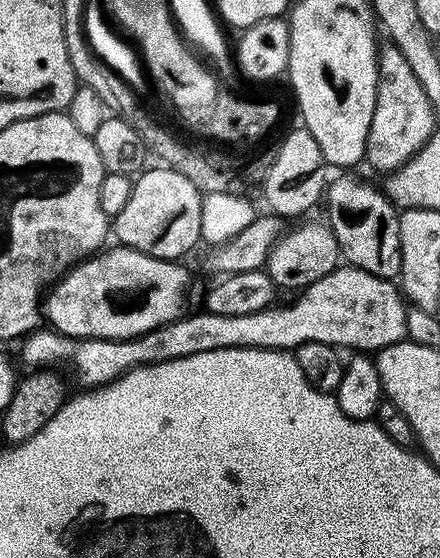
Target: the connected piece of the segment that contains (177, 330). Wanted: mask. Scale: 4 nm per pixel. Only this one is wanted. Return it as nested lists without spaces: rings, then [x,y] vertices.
[[[341,266],[326,274],[326,278],[303,289],[297,296],[300,297],[293,304],[281,303],[279,306],[263,308],[258,310],[258,314],[223,316],[199,310],[194,316],[186,314],[161,328],[129,340],[78,340],[55,330],[37,330],[23,337],[19,345],[20,356],[32,370],[52,370],[60,366],[56,364],[65,364],[69,374],[81,384],[81,389],[95,390],[135,368],[177,360],[190,354],[217,352],[227,348],[295,350],[307,341],[375,354],[407,337],[408,308],[401,289],[391,280],[366,274],[366,270]]]

